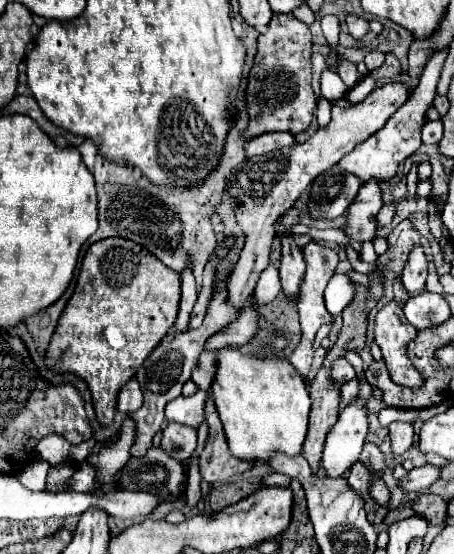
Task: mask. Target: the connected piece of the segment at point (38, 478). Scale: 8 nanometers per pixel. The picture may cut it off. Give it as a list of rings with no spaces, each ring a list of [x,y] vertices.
[[[33,460],[33,462],[29,462],[25,468],[23,468],[23,472],[21,474],[17,474],[17,478],[19,478],[19,482],[25,486],[25,488],[29,488],[29,490],[47,490],[47,472],[49,472],[49,462],[37,462],[37,460]]]

